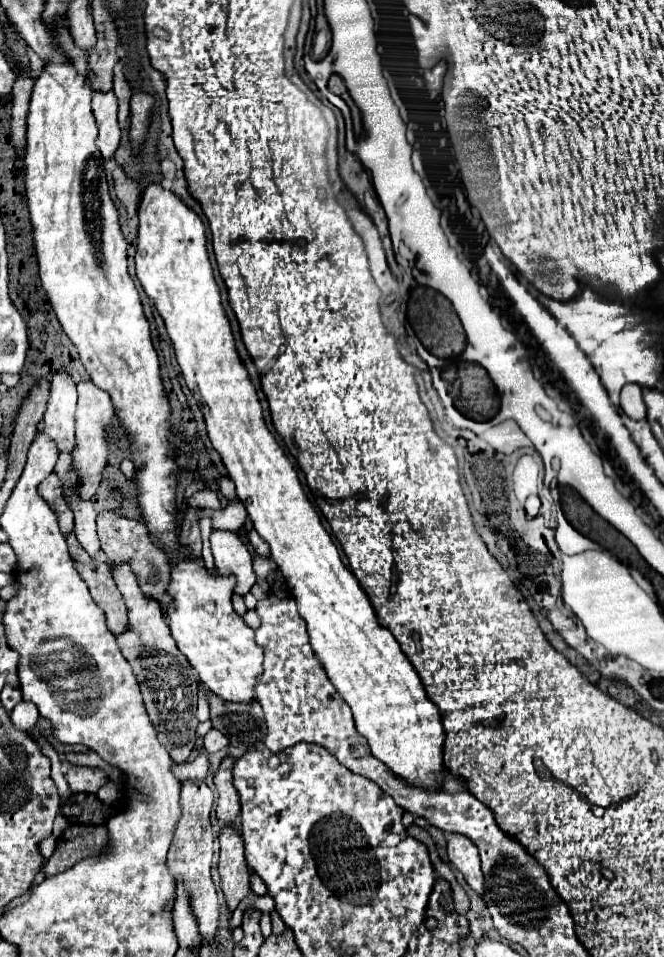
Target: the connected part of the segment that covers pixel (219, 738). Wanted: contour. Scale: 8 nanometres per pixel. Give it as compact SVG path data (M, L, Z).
M209 731L207 735L205 735L205 739L203 739L203 743L205 743L205 749L209 751L209 753L213 753L213 751L221 751L223 747L227 747L227 737L221 733L221 731Z

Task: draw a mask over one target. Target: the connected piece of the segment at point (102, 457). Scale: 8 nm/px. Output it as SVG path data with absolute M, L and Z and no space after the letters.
M81 381L77 383L77 391L79 391L79 405L77 405L77 413L75 413L75 419L77 419L77 447L75 447L75 457L81 457L75 459L75 469L79 473L79 483L81 483L81 497L85 499L91 499L101 483L101 475L103 475L103 469L107 467L107 455L109 455L109 429L113 425L113 417L115 417L115 411L113 411L113 405L111 405L111 399L105 391L97 389L91 381Z

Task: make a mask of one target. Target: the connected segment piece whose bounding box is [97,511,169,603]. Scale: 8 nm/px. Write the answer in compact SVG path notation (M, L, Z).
M101 511L97 515L97 533L101 539L101 549L107 555L109 563L129 561L133 571L137 571L141 591L147 597L153 597L161 603L169 603L169 597L165 597L165 581L169 581L167 557L165 557L165 553L161 553L161 549L157 549L149 541L149 531L147 531L145 523L129 519L121 511Z

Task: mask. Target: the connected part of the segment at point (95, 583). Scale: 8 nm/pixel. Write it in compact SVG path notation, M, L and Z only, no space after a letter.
M73 561L73 565L77 573L81 575L81 579L87 583L93 601L103 609L109 631L113 635L121 633L121 629L125 627L127 609L125 609L125 603L121 601L121 595L117 593L117 587L113 585L109 565L101 561L91 563L91 565L81 565L79 561Z

